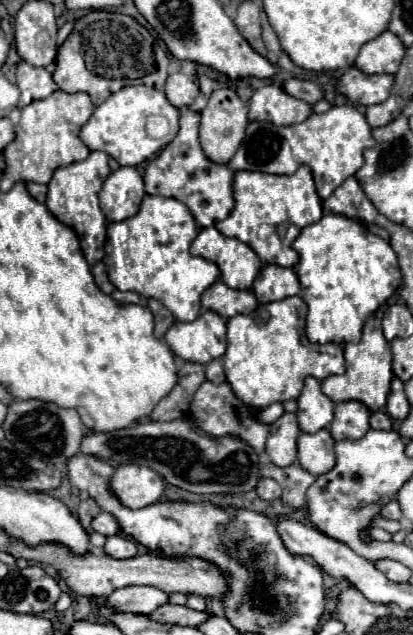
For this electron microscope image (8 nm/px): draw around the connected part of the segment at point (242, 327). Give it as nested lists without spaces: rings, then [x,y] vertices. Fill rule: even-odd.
[[[291,296],[279,302],[269,302],[269,304],[259,304],[255,312],[251,314],[237,314],[227,320],[227,352],[223,356],[225,364],[225,376],[227,382],[231,384],[235,396],[243,400],[245,404],[253,408],[267,408],[273,402],[285,402],[293,400],[301,394],[303,380],[307,376],[313,376],[317,380],[323,380],[333,374],[343,374],[345,372],[345,358],[343,358],[343,346],[337,344],[311,344],[305,334],[303,334],[303,316],[305,316],[305,302],[299,296]]]

